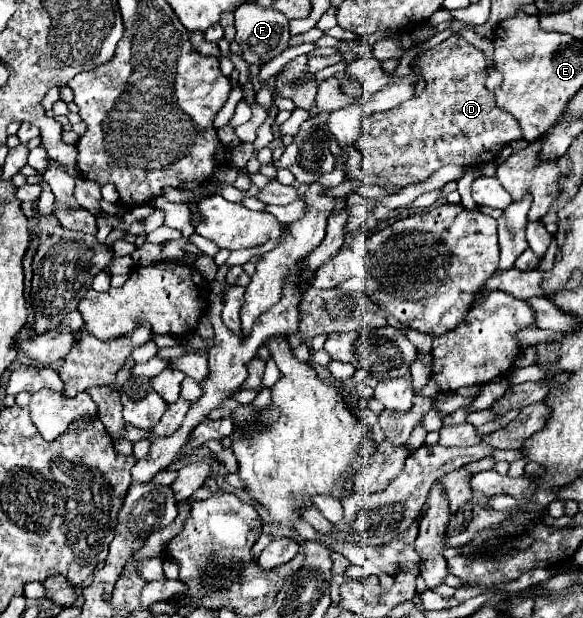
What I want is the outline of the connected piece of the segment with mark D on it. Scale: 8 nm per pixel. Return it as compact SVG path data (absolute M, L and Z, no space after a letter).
M454 35L426 50L415 59L413 68L420 71L426 82L422 93L390 111L376 113L366 121L362 121L362 135L358 139L358 149L362 151L362 169L370 185L386 189L406 187L410 183L426 181L434 171L438 171L446 163L458 163L468 167L492 163L496 161L504 145L508 145L512 139L522 137L518 121L496 105L494 91L488 91L484 85L488 77L484 53L466 43L462 37Z

